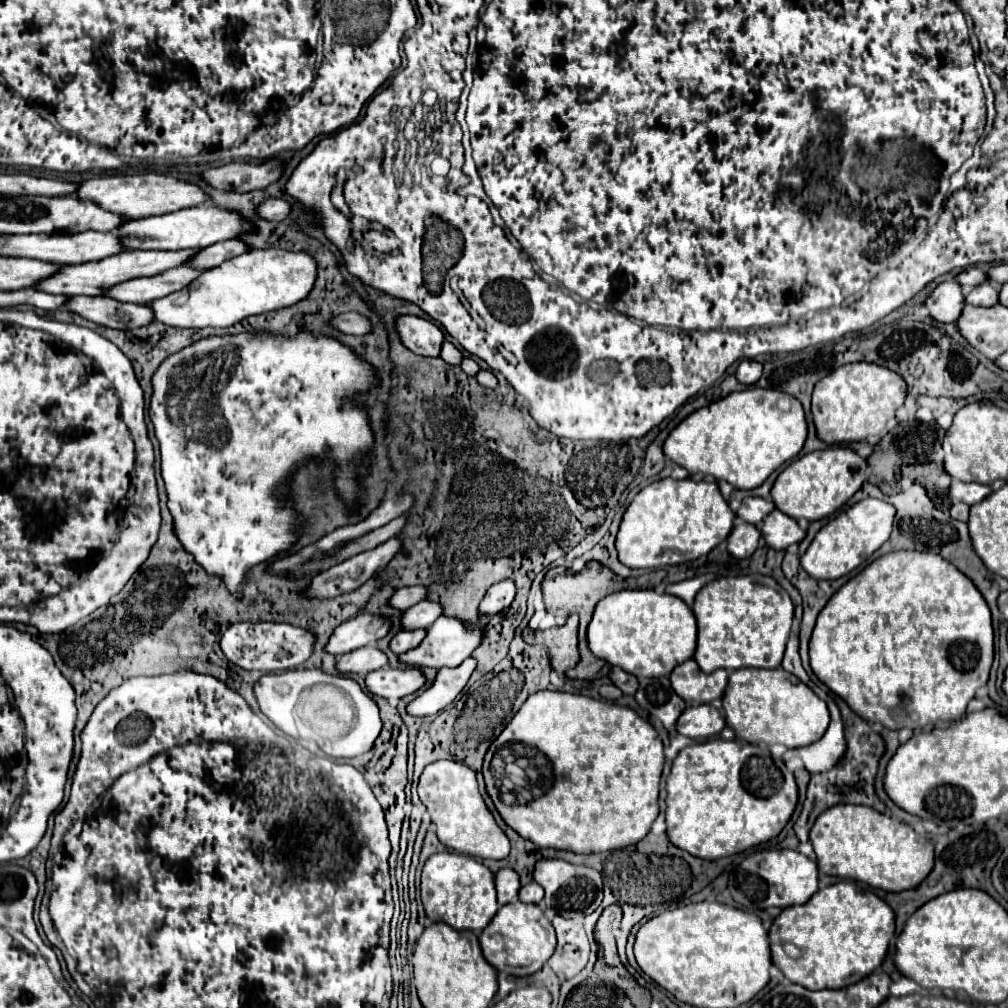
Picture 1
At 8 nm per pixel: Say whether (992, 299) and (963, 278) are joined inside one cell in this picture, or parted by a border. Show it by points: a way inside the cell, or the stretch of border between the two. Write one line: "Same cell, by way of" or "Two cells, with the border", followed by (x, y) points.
Two cells, with the border (965, 294), (971, 292), (971, 290), (974, 287), (977, 287), (978, 285), (987, 284), (987, 282), (989, 282)

